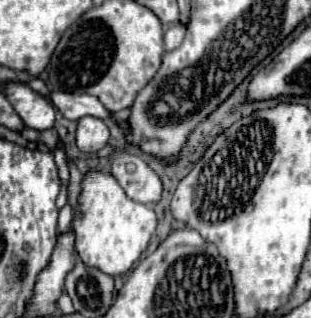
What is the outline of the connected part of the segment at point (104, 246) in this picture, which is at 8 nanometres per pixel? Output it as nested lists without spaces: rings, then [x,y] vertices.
[[[90,172],[82,182],[76,218],[72,224],[76,234],[76,252],[84,264],[92,264],[110,276],[122,276],[146,250],[156,230],[156,222],[154,210],[130,200],[114,176]]]

